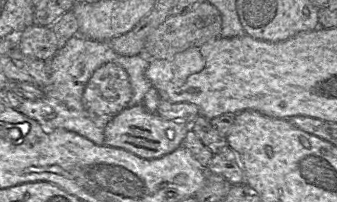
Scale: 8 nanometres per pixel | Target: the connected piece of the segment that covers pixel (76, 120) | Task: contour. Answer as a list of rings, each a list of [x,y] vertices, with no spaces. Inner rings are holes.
[[[80,34],[72,36],[48,62],[51,69],[51,83],[43,89],[43,98],[39,100],[24,99],[17,108],[22,114],[37,121],[46,133],[52,133],[56,129],[65,129],[84,136],[96,145],[105,145],[104,129],[114,116],[98,116],[87,111],[83,105],[82,96],[94,71],[106,63],[115,63],[127,72],[132,88],[132,97],[128,107],[142,104],[144,95],[152,87],[145,74],[149,65],[147,60],[139,55],[119,55],[111,49],[107,42],[90,40]]]

